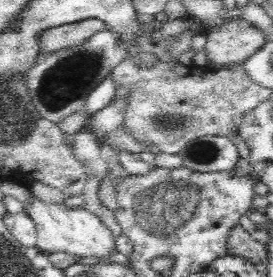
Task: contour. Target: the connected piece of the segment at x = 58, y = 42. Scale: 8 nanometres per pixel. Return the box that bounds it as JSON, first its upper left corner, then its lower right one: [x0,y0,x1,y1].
[38,18,104,57]

